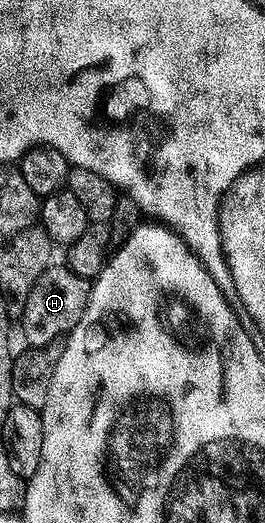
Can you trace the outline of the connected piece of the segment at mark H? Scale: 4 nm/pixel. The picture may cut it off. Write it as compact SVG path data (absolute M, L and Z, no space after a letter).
M52 263L47 270L33 283L33 291L22 298L23 305L23 337L31 347L48 345L60 340L70 333L71 328L85 315L85 307L89 303L92 282L75 273L65 263Z

